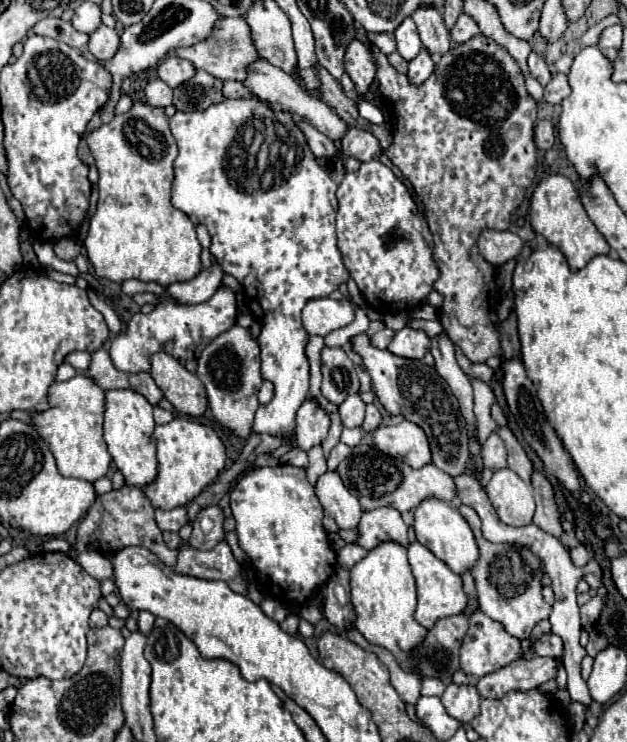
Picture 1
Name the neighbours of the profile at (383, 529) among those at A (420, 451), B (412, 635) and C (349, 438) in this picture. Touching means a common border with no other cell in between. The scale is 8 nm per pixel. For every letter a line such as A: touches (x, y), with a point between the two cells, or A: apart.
A: apart
B: touches (389, 540)
C: apart

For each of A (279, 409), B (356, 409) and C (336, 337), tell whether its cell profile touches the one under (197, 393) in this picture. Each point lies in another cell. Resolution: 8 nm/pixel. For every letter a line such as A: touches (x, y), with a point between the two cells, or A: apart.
A: apart
B: apart
C: apart

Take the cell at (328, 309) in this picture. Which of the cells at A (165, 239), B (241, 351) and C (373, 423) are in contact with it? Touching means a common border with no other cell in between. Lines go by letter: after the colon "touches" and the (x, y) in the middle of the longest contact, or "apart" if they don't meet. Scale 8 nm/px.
A: apart
B: apart
C: apart

